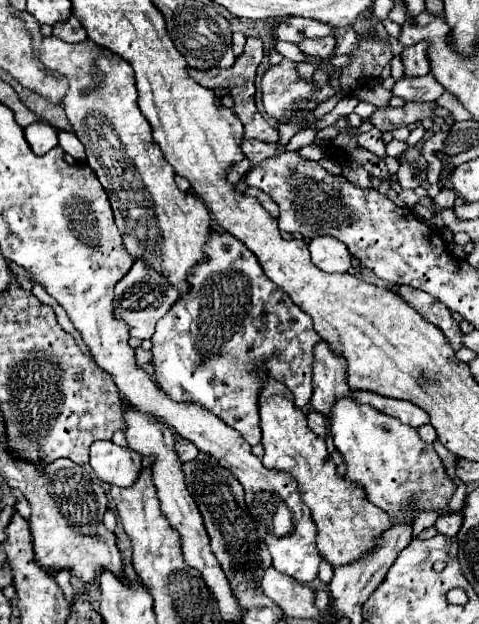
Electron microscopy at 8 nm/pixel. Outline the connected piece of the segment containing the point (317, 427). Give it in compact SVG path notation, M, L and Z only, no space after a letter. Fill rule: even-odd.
M312 410L312 412L308 414L308 426L310 426L310 430L312 430L316 436L326 438L326 434L328 434L328 426L326 426L324 416L318 416L318 412Z

